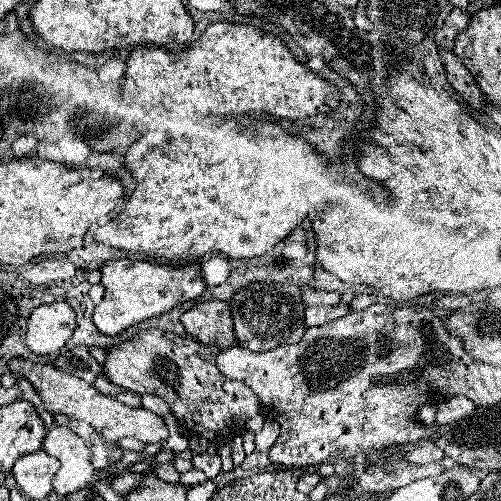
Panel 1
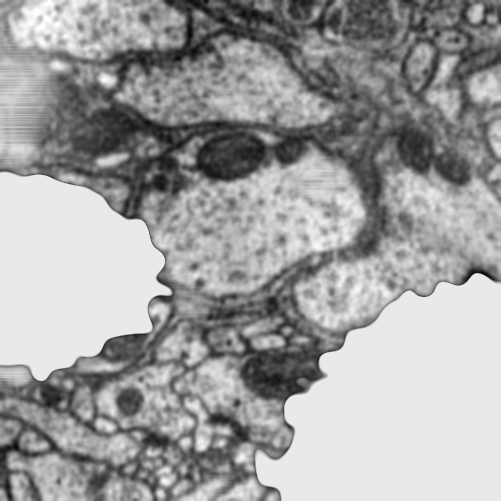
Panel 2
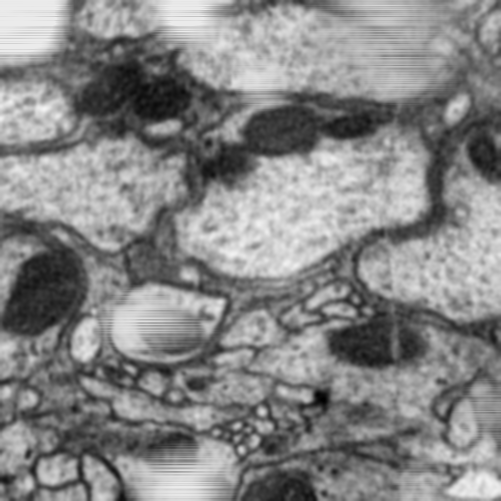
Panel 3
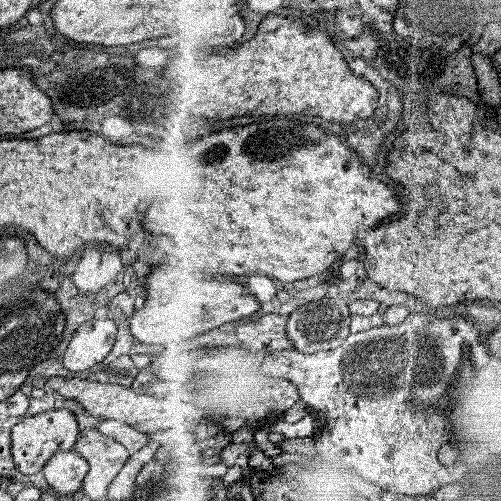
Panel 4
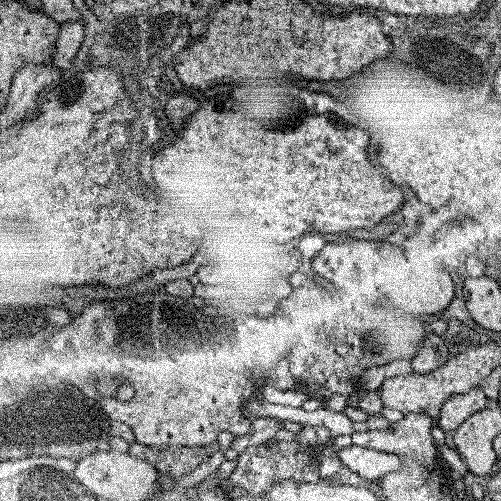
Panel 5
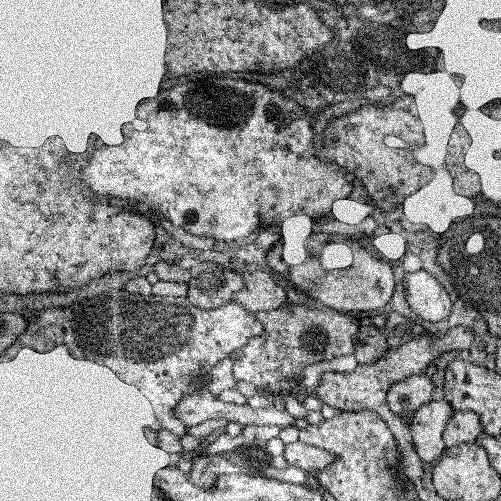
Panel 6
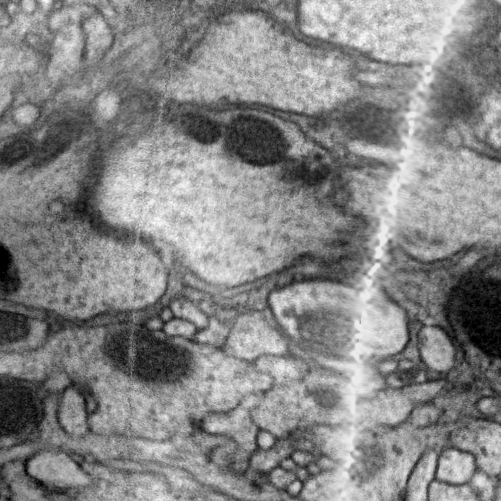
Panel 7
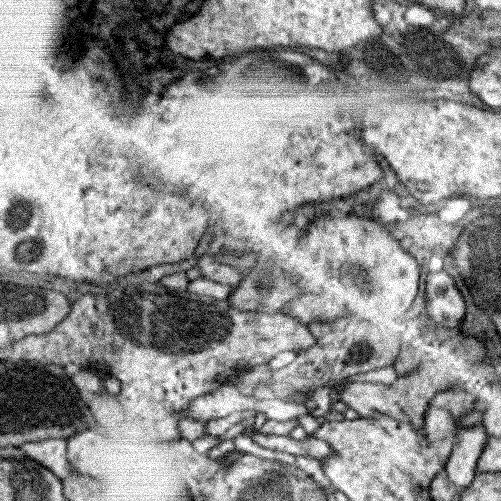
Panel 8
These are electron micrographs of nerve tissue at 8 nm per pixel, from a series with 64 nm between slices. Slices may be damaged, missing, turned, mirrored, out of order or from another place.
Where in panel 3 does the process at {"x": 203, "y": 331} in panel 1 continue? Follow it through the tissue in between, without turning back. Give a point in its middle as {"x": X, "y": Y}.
{"x": 253, "y": 330}

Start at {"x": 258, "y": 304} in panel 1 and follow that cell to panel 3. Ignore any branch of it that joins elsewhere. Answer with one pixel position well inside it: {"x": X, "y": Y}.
{"x": 292, "y": 317}

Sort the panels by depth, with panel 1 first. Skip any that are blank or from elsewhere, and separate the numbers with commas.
1, 4, 5, 6, 8, 2, 7, 3

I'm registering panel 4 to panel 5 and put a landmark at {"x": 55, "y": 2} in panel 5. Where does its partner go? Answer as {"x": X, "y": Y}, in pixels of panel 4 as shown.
{"x": 499, "y": 30}

